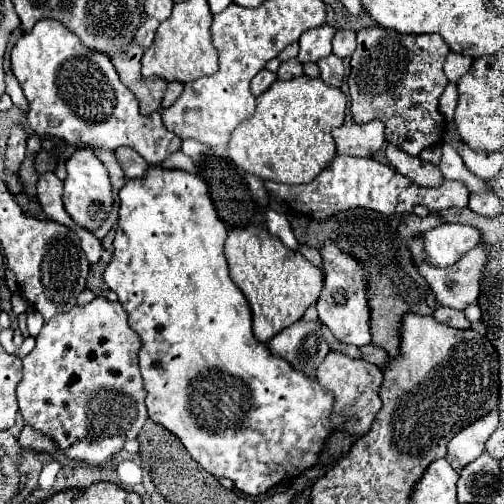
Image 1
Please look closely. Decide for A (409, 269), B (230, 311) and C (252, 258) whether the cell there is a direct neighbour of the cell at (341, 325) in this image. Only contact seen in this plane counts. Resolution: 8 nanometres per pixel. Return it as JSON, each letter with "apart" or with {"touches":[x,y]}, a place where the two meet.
{"A":{"touches":[365,278]},"B":"apart","C":{"touches":[321,289]}}

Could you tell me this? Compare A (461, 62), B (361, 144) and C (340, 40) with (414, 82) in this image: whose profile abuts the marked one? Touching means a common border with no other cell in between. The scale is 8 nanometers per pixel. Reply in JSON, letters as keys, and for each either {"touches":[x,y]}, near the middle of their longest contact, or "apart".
{"A":{"touches":[443,68]},"B":{"touches":[374,118]},"C":{"touches":[356,44]}}

